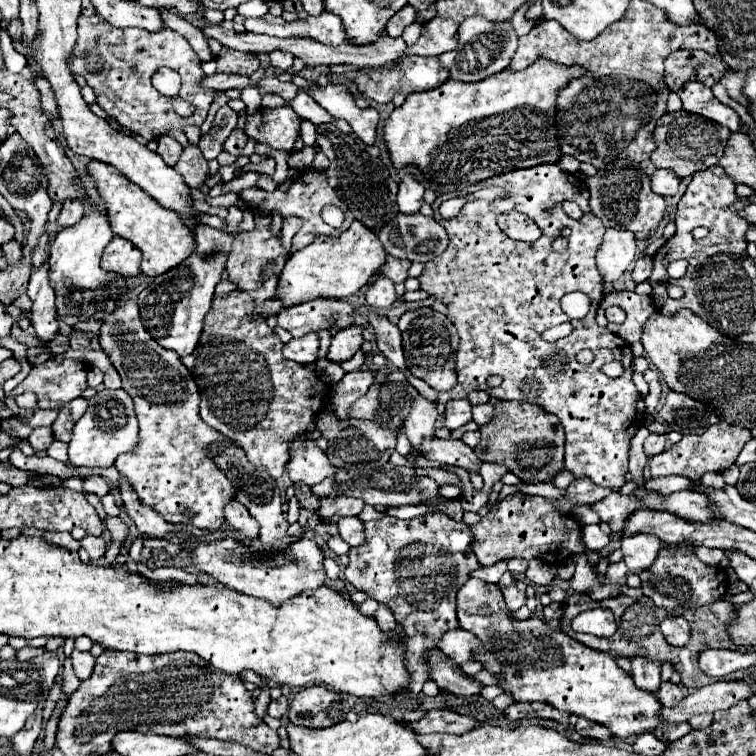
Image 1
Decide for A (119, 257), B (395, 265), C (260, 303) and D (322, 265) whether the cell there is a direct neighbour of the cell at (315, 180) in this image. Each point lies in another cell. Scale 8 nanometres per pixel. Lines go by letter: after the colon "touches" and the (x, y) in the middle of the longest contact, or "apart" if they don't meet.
A: apart
B: apart
C: touches (262, 213)
D: touches (325, 235)

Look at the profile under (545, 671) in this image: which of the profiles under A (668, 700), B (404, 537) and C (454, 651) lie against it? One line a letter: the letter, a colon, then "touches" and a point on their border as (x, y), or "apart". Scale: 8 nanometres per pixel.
A: touches (659, 700)
B: touches (456, 603)
C: touches (476, 636)

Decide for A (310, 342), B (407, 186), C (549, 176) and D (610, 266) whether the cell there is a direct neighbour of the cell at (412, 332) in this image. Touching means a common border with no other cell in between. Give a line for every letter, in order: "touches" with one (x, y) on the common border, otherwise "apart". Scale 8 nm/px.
A: apart
B: apart
C: touches (455, 353)
D: apart

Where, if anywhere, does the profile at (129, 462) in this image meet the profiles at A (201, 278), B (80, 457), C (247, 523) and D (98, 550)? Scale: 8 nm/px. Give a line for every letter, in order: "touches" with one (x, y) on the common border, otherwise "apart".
A: touches (153, 337)
B: touches (137, 421)
C: touches (223, 510)
D: apart

